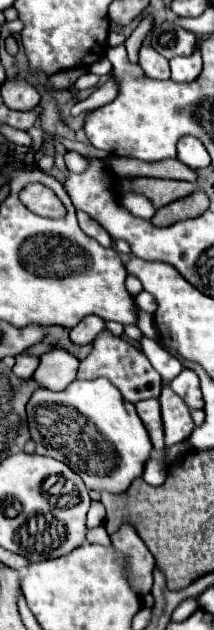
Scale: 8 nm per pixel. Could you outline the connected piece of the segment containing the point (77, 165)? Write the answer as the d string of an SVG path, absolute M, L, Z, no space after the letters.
M75 151L67 152L64 156L64 160L67 169L71 169L71 171L83 171L83 169L87 167L83 155L79 155L79 153Z

